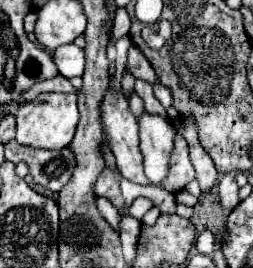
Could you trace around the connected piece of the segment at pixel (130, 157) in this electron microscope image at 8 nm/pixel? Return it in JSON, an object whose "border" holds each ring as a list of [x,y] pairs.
{"border":[[[129,35],[120,38],[116,42],[116,70],[110,78],[110,88],[106,90],[104,94],[104,100],[100,104],[100,122],[102,122],[102,128],[106,130],[108,134],[108,140],[110,140],[110,146],[112,146],[112,154],[116,158],[116,166],[118,170],[122,172],[124,178],[136,182],[136,184],[148,184],[144,172],[142,172],[142,154],[138,150],[138,122],[136,118],[132,116],[130,108],[128,108],[128,98],[124,96],[122,92],[122,86],[120,86],[120,78],[122,78],[122,72],[124,72],[124,66],[126,66],[126,56],[128,56],[128,50],[131,46],[131,39]]]}

